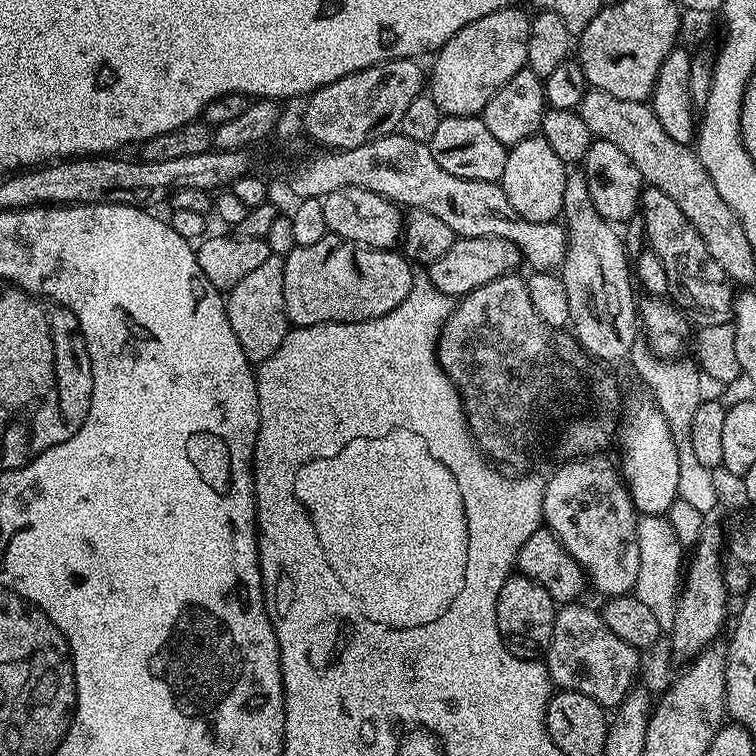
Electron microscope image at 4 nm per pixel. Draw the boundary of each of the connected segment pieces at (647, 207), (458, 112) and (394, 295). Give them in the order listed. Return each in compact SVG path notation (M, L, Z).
M648 186L640 194L640 211L644 214L644 235L647 247L658 254L663 268L666 269L666 286L671 303L675 304L689 321L697 325L726 323L732 320L734 303L734 281L710 258L702 234L694 230L690 218L682 214L678 202L666 194L666 190Z
M519 6L494 10L494 14L486 14L486 18L462 26L450 42L442 45L435 53L432 72L430 68L430 95L444 116L480 116L483 113L486 102L490 102L490 98L494 98L494 94L498 94L498 90L527 65L531 25L529 13L524 13Z
M324 236L314 246L295 247L284 257L284 297L289 325L353 324L390 314L414 286L413 265L396 250L366 248L340 236Z

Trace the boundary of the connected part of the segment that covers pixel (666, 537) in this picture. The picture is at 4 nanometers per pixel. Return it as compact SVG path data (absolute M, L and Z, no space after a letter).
M639 517L636 523L638 536L638 578L635 580L633 595L645 603L657 618L661 631L671 631L676 613L676 601L682 582L683 559L680 560L682 548L673 526L667 517Z

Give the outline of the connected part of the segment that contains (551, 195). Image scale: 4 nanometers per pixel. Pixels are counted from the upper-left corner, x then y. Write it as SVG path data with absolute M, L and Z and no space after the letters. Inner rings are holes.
M537 134L508 149L506 170L502 170L498 183L510 206L519 216L526 218L526 222L551 224L564 211L567 177L564 160L550 150L550 142Z

